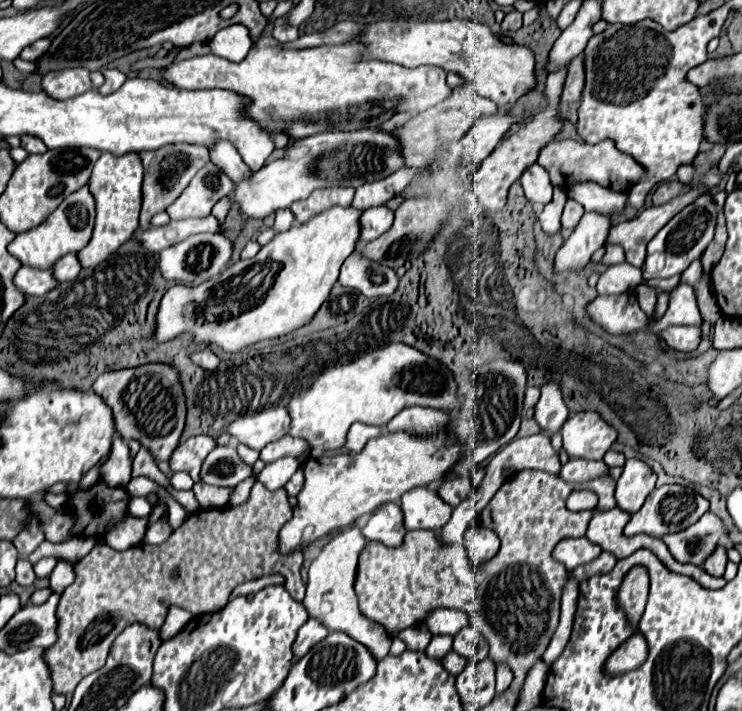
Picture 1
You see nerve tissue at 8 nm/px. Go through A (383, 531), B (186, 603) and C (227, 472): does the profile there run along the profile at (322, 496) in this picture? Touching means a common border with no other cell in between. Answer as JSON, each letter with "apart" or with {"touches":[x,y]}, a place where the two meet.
{"A":{"touches":[383,504]},"B":{"touches":[278,536]},"C":"apart"}

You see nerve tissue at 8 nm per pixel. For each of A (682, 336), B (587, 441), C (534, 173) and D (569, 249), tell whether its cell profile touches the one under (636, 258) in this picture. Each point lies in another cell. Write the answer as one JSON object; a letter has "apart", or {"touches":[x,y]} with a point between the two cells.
{"A":"apart","B":"apart","C":"apart","D":{"touches":[607,235]}}

